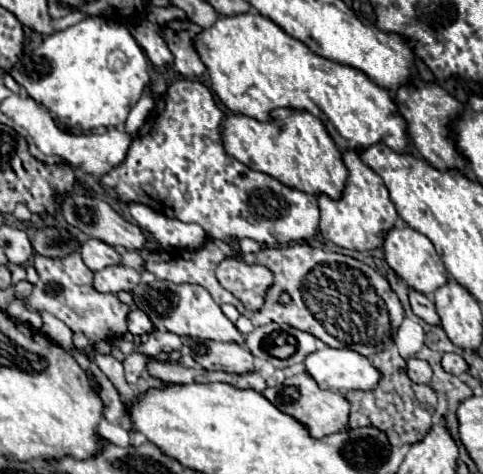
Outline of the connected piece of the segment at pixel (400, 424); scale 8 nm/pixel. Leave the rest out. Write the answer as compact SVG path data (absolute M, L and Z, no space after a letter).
M395 347L377 353L371 363L381 373L379 385L371 391L347 391L343 395L351 403L349 429L377 427L387 435L391 447L419 443L433 427L433 415L437 411L437 393L429 385L417 385L405 375L405 361Z

